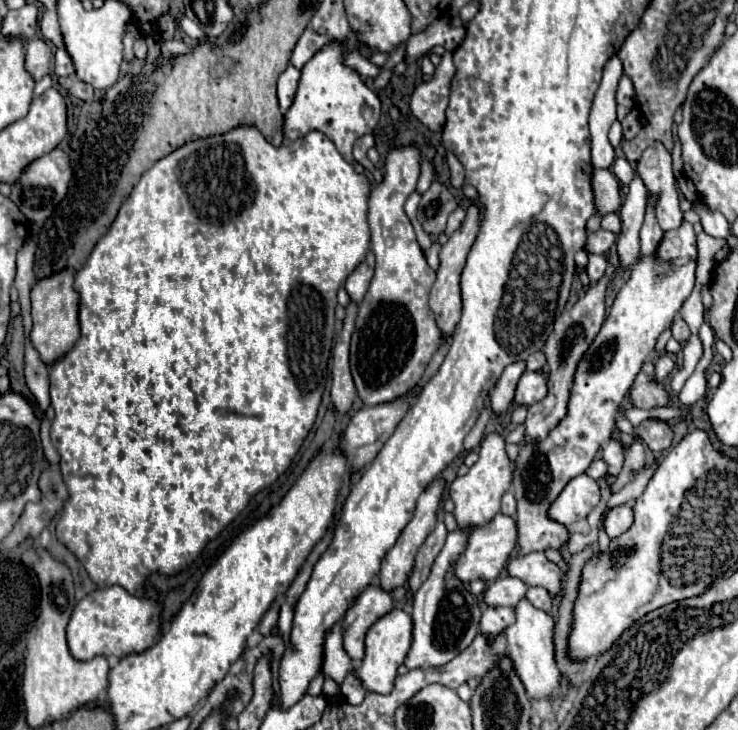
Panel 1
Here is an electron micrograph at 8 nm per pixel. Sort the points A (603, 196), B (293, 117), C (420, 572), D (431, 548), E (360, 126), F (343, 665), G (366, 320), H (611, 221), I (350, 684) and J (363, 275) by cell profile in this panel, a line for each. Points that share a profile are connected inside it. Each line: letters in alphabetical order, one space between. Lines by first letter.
A
B E
C D
F
G
H
I
J

